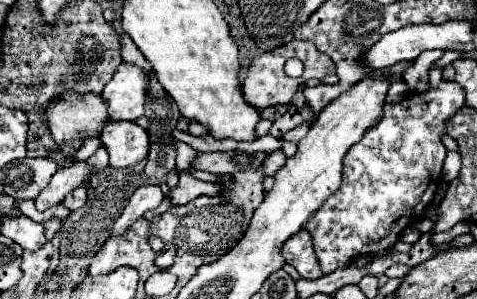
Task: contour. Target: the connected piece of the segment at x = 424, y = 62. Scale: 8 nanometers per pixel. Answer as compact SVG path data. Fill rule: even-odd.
M440 49L424 51L415 60L414 65L403 73L403 79L412 92L421 93L429 89L429 67L443 54L444 51Z

